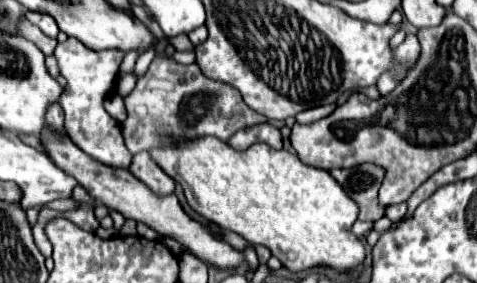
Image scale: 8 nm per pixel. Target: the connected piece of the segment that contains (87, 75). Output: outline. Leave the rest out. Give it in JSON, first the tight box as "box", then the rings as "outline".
{"box":[55,38,131,168],"outline":[[[67,38],[63,44],[57,44],[55,48],[55,58],[59,62],[61,76],[67,80],[65,92],[59,98],[59,104],[65,110],[65,132],[85,154],[107,166],[117,166],[117,168],[127,168],[131,162],[131,154],[123,144],[119,122],[105,112],[103,100],[115,88],[123,56],[125,56],[123,50],[95,52],[85,44],[81,44],[77,38]]]}

